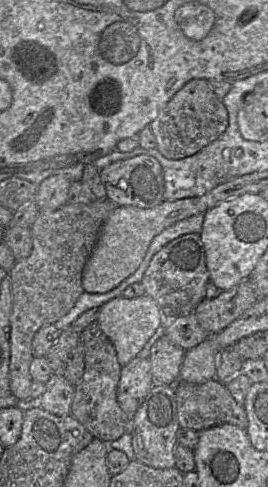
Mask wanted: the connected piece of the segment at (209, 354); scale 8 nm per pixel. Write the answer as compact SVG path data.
M209 336L196 347L187 350L178 381L203 384L217 379L217 356L221 350Z

